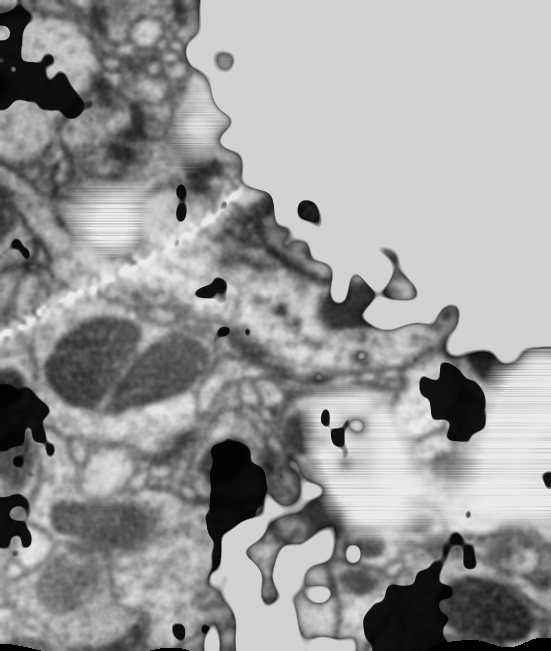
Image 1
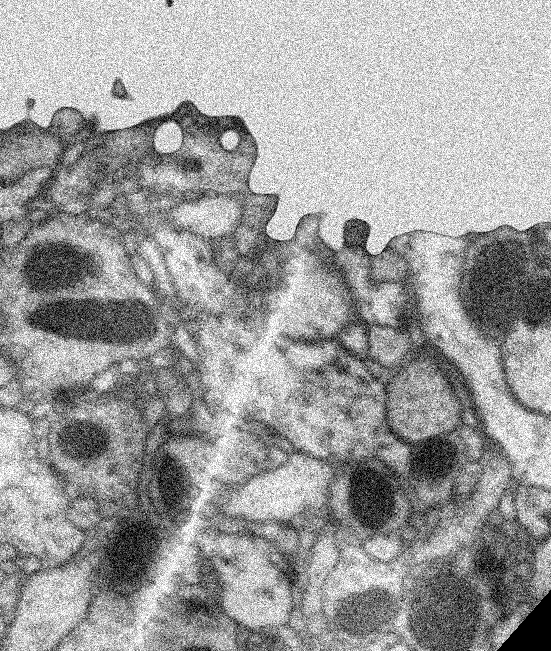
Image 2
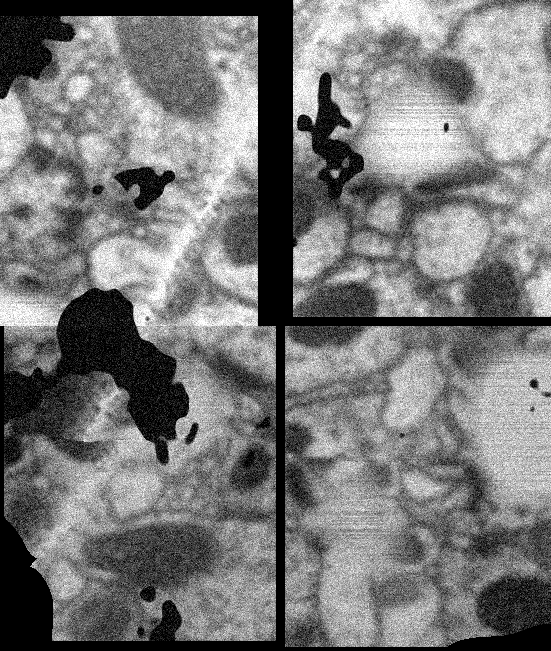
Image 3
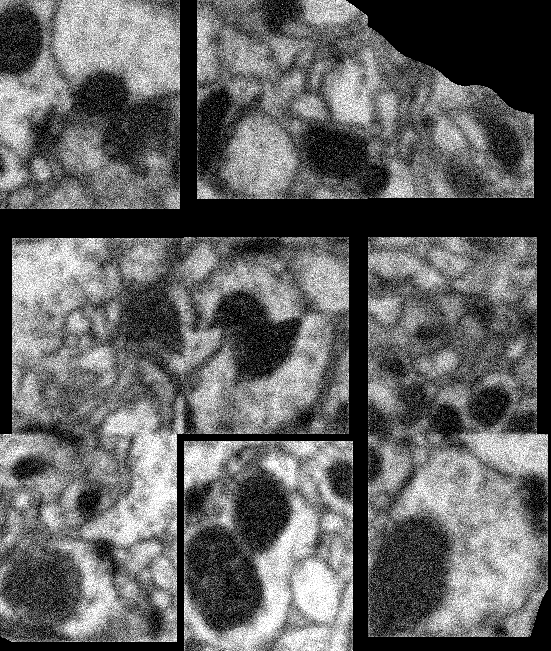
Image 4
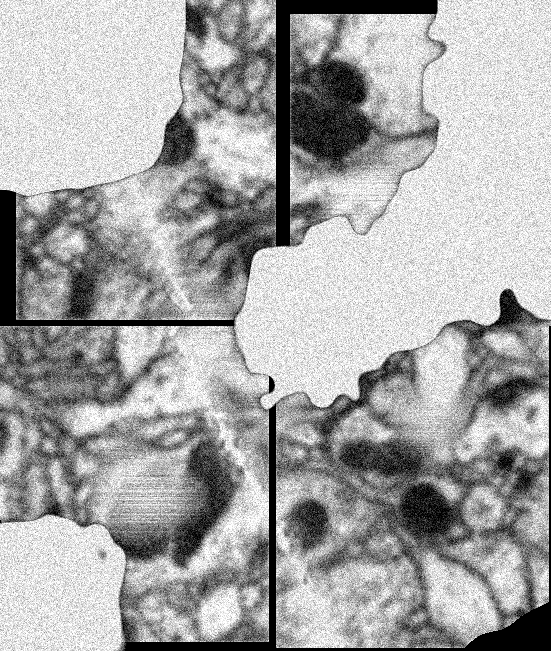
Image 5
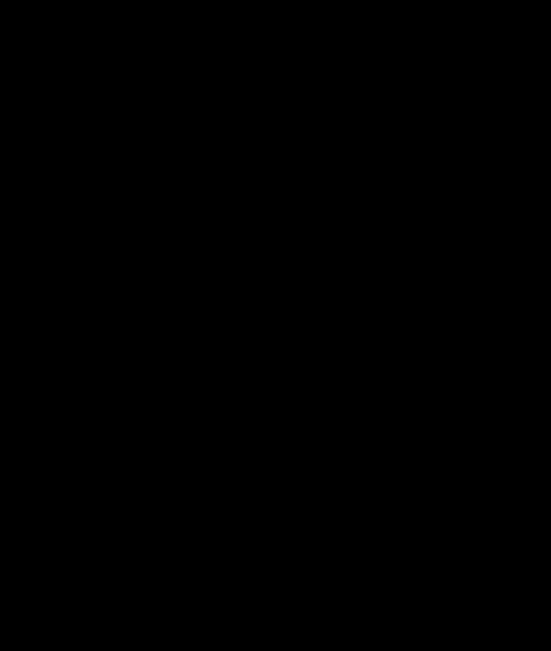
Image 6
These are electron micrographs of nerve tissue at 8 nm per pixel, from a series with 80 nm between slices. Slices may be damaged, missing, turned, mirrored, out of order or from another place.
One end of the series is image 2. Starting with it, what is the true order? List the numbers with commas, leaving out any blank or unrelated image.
2, 5, 1, 3, 4

